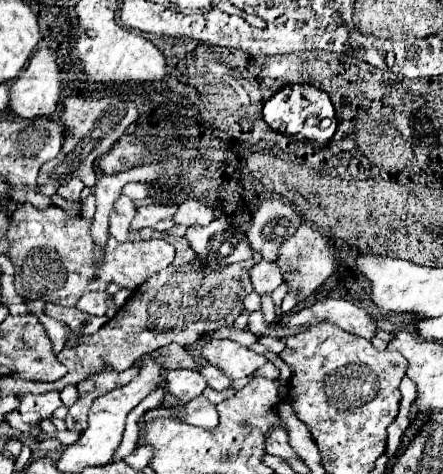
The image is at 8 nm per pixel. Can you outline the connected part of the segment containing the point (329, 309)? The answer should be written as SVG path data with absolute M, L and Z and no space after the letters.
M344 299L316 301L314 305L300 309L298 313L290 313L288 325L300 327L314 319L328 321L328 323L332 323L356 337L364 337L368 341L372 341L376 337L376 325L372 323L370 315L362 307L358 307L350 301L344 301Z

